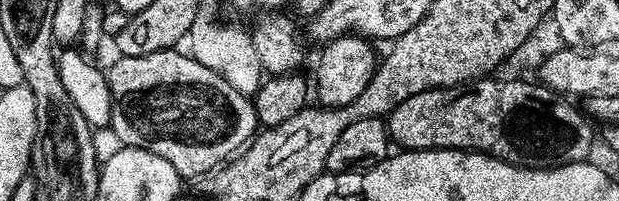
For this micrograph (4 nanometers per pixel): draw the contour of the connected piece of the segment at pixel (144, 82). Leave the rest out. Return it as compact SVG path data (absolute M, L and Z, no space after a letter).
M169 49L167 51L159 51L158 53L146 53L146 57L120 57L117 60L117 63L112 68L107 68L106 71L108 88L110 89L110 97L112 98L110 128L112 127L113 133L124 142L121 144L125 148L149 151L158 157L162 157L162 161L170 161L170 165L176 170L177 176L181 180L196 178L196 180L199 180L201 177L207 176L209 173L217 170L221 165L227 164L237 152L247 147L257 134L258 122L253 107L253 100L247 95L238 93L217 71L206 69L206 65L202 65L197 59L192 58L191 54L184 52L183 55L180 49Z

